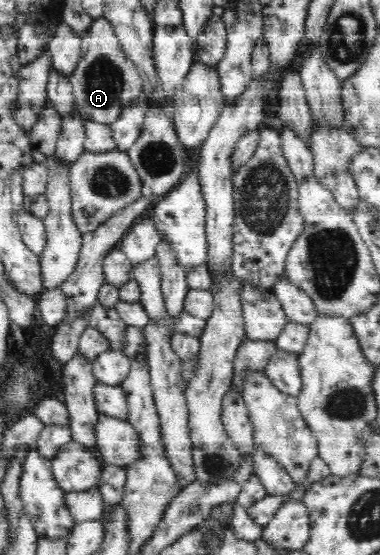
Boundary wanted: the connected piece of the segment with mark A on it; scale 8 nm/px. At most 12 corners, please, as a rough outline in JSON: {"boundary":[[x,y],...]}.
{"boundary":[[111,23],[81,32],[68,75],[84,120],[113,124],[144,82]]}

